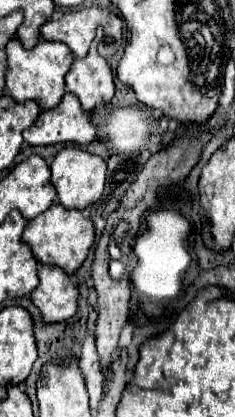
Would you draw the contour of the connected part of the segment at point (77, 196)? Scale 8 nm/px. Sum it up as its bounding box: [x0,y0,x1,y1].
[51,148,107,210]

